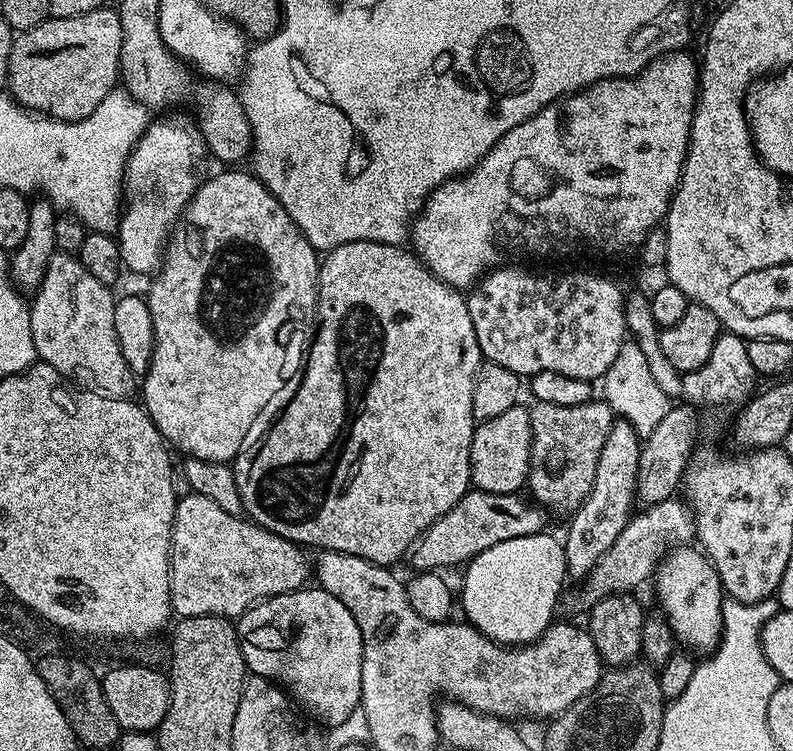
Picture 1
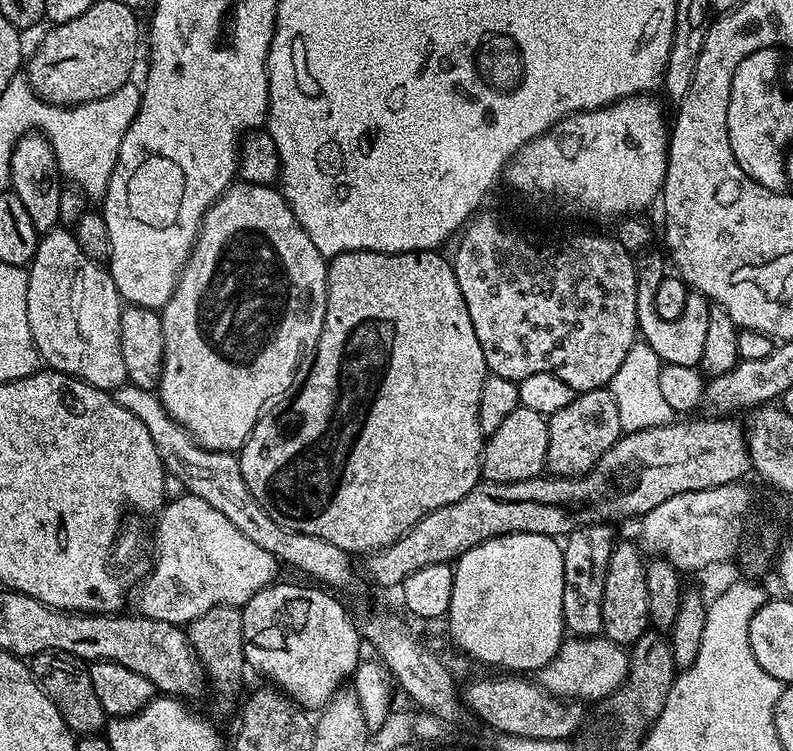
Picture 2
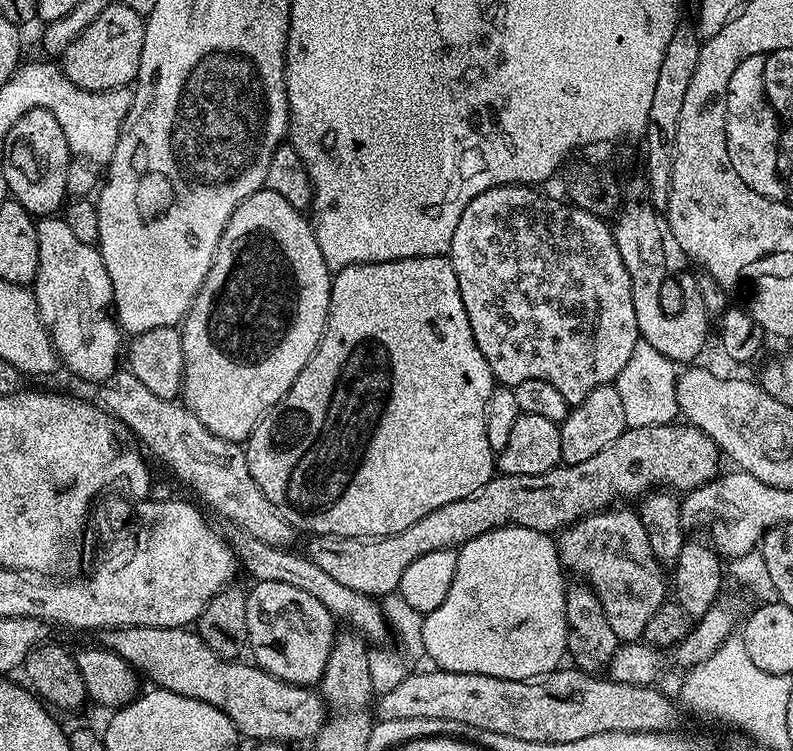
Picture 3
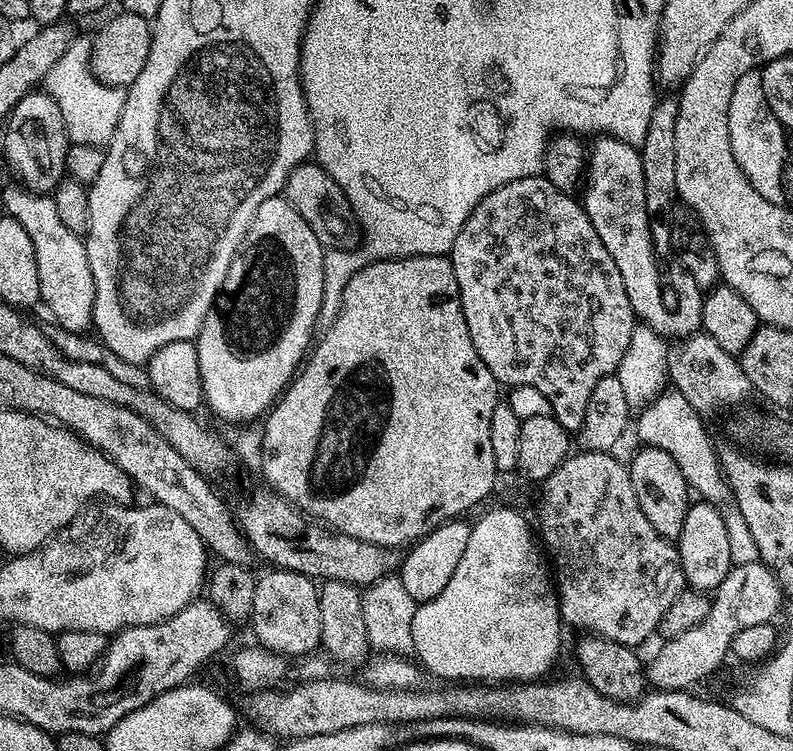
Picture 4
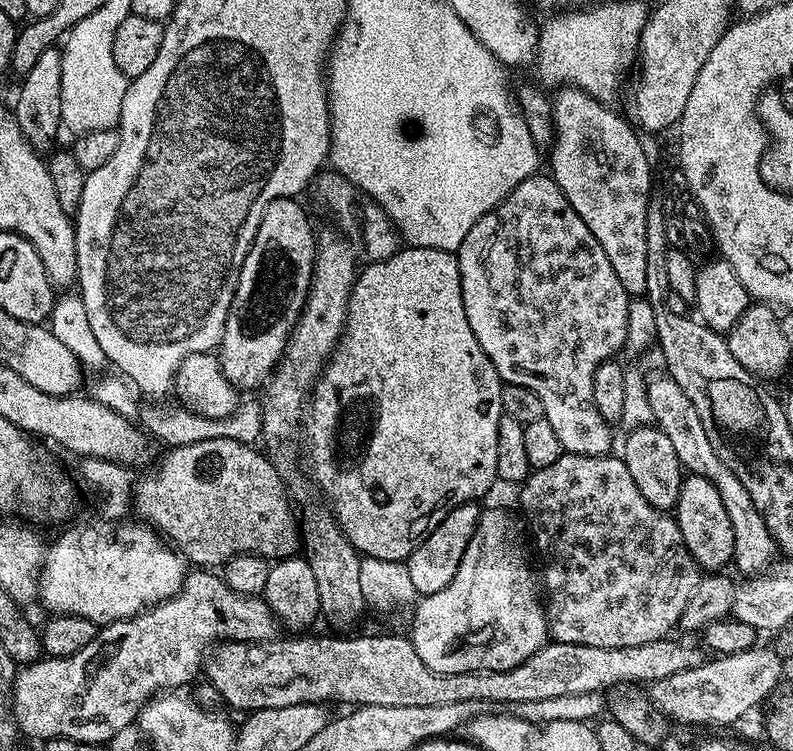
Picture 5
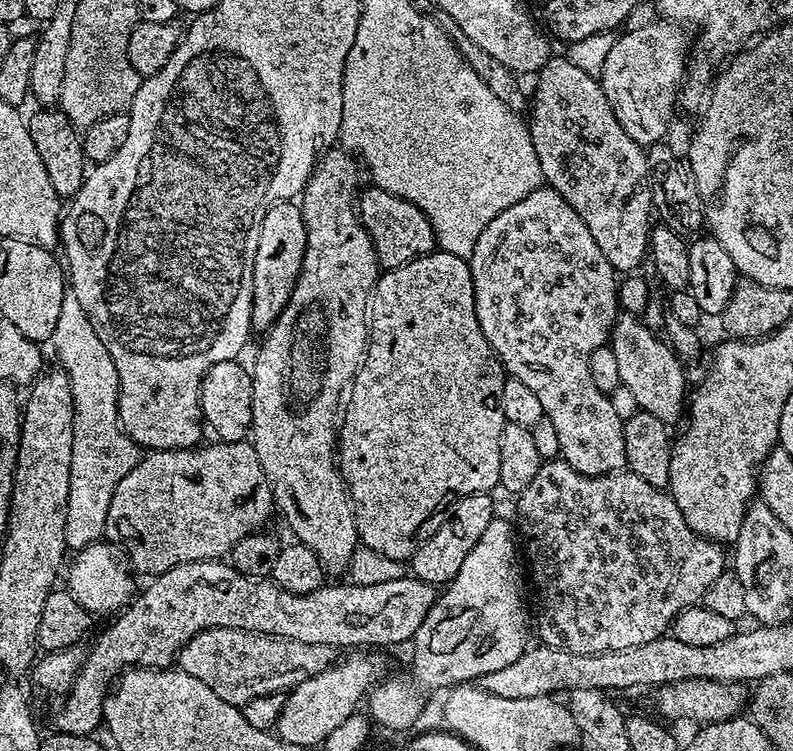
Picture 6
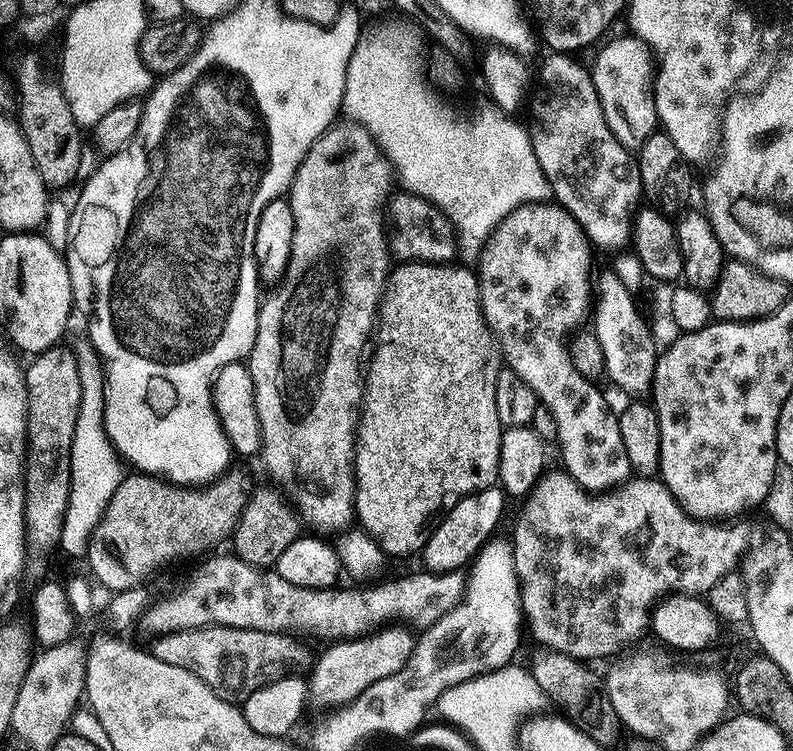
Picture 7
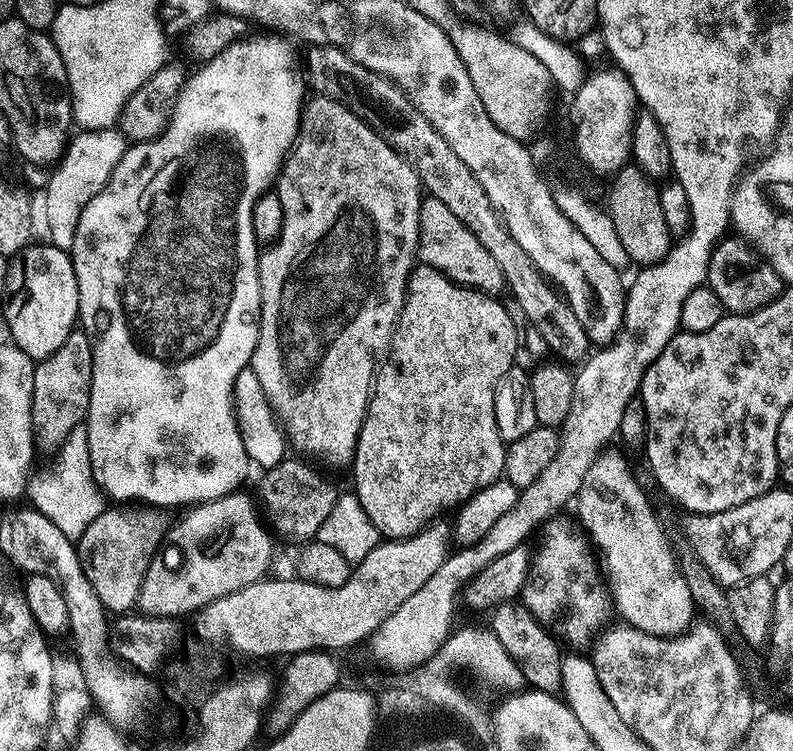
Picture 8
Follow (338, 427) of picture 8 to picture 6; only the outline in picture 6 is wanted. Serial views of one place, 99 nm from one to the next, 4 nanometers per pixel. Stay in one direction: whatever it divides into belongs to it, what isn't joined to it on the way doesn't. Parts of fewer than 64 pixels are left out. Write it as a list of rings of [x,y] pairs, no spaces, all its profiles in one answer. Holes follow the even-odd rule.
[[[332,146],[329,147],[317,159],[316,165],[314,166],[314,170],[312,171],[312,176],[306,182],[306,186],[304,187],[304,191],[300,193],[298,197],[298,203],[300,206],[300,213],[302,214],[302,222],[306,226],[306,252],[304,257],[302,258],[302,268],[300,273],[298,274],[298,278],[296,279],[296,285],[294,286],[294,290],[290,294],[290,298],[286,302],[286,306],[282,310],[282,314],[273,322],[272,327],[267,329],[263,333],[264,341],[260,344],[260,353],[256,356],[256,365],[251,365],[250,371],[252,374],[252,389],[254,390],[254,402],[252,403],[252,430],[250,433],[250,442],[254,446],[254,450],[258,454],[258,462],[262,466],[262,470],[266,474],[266,482],[270,482],[270,490],[272,491],[272,498],[275,504],[275,507],[278,509],[279,515],[280,512],[284,515],[284,520],[288,523],[288,528],[293,532],[295,539],[299,541],[301,544],[305,544],[307,548],[310,550],[314,550],[314,554],[318,554],[318,560],[321,566],[324,568],[325,573],[329,577],[332,576],[340,576],[343,577],[345,573],[348,571],[348,567],[350,566],[350,560],[354,558],[354,550],[356,548],[361,547],[360,535],[358,534],[358,530],[356,529],[356,509],[352,503],[352,495],[348,493],[348,484],[344,481],[344,475],[340,473],[340,466],[338,463],[338,413],[342,408],[342,399],[340,400],[340,395],[345,395],[346,389],[355,381],[365,359],[366,359],[366,349],[368,347],[368,338],[370,335],[370,293],[373,288],[376,286],[376,280],[380,277],[381,267],[380,267],[380,259],[376,257],[376,251],[374,250],[374,246],[372,245],[372,239],[370,238],[370,234],[367,230],[364,229],[364,225],[360,223],[360,218],[357,212],[357,204],[358,204],[358,189],[361,187],[360,184],[360,172],[362,176],[362,168],[358,163],[355,156],[352,155],[351,152],[345,152],[343,147],[340,146]]]

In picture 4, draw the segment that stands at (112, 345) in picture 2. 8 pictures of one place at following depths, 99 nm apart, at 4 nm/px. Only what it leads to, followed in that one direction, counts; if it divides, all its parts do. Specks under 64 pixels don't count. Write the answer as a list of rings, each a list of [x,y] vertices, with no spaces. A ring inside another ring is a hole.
[[[23,186],[8,188],[4,192],[3,211],[22,222],[38,258],[38,282],[43,307],[52,311],[52,316],[65,332],[83,334],[93,327],[94,274],[90,274],[90,258],[86,258],[86,246],[81,237],[73,234],[58,218],[51,195],[30,192]]]

